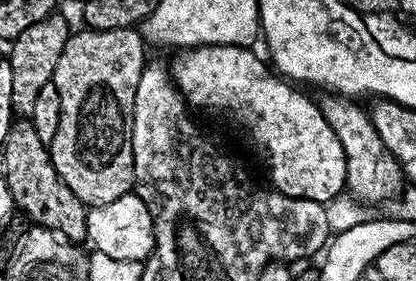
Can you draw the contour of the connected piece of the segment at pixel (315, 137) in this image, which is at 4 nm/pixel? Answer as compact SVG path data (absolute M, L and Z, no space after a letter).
M199 44L196 48L185 48L175 53L174 83L179 88L180 95L193 109L209 108L210 111L221 112L226 119L240 124L241 130L252 139L253 146L268 159L268 172L272 175L271 187L287 196L306 198L327 205L345 191L348 182L342 142L338 142L338 134L330 130L330 122L326 122L319 103L303 96L296 89L299 87L277 75L254 53L252 48L239 48L233 44Z

